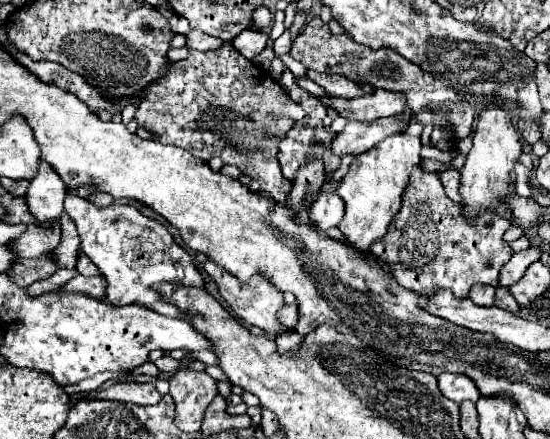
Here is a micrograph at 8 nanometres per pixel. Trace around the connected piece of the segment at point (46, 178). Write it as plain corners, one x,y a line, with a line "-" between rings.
42,161
38,169
38,177
30,181
26,191
26,205
38,223
54,221
60,217
62,203
66,197
66,185
54,171
54,167

